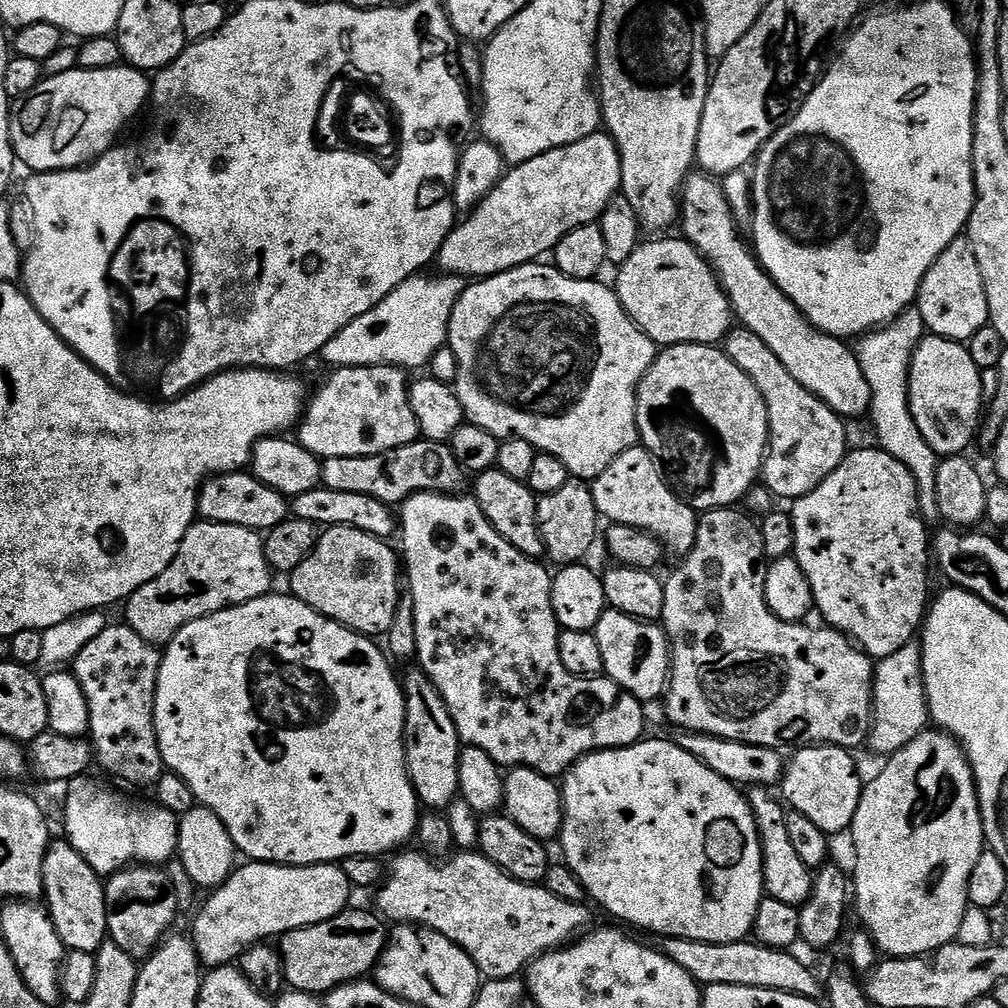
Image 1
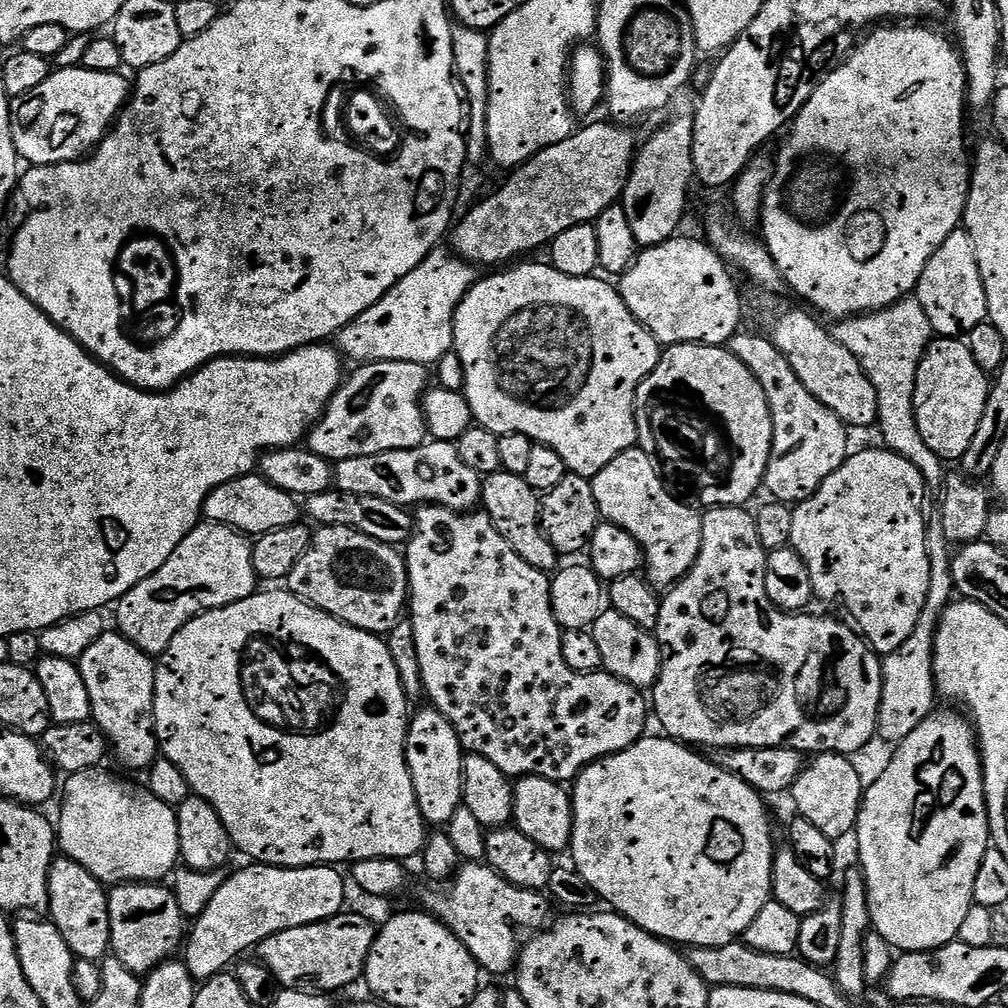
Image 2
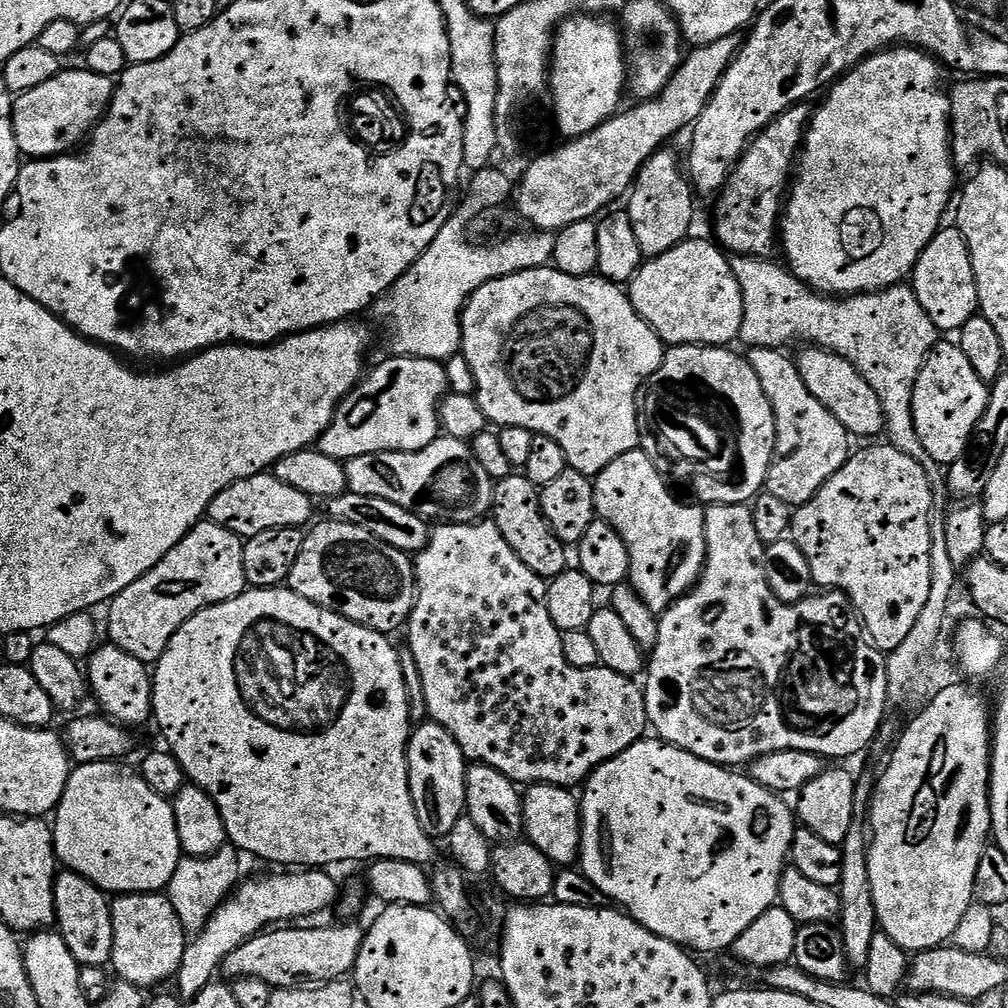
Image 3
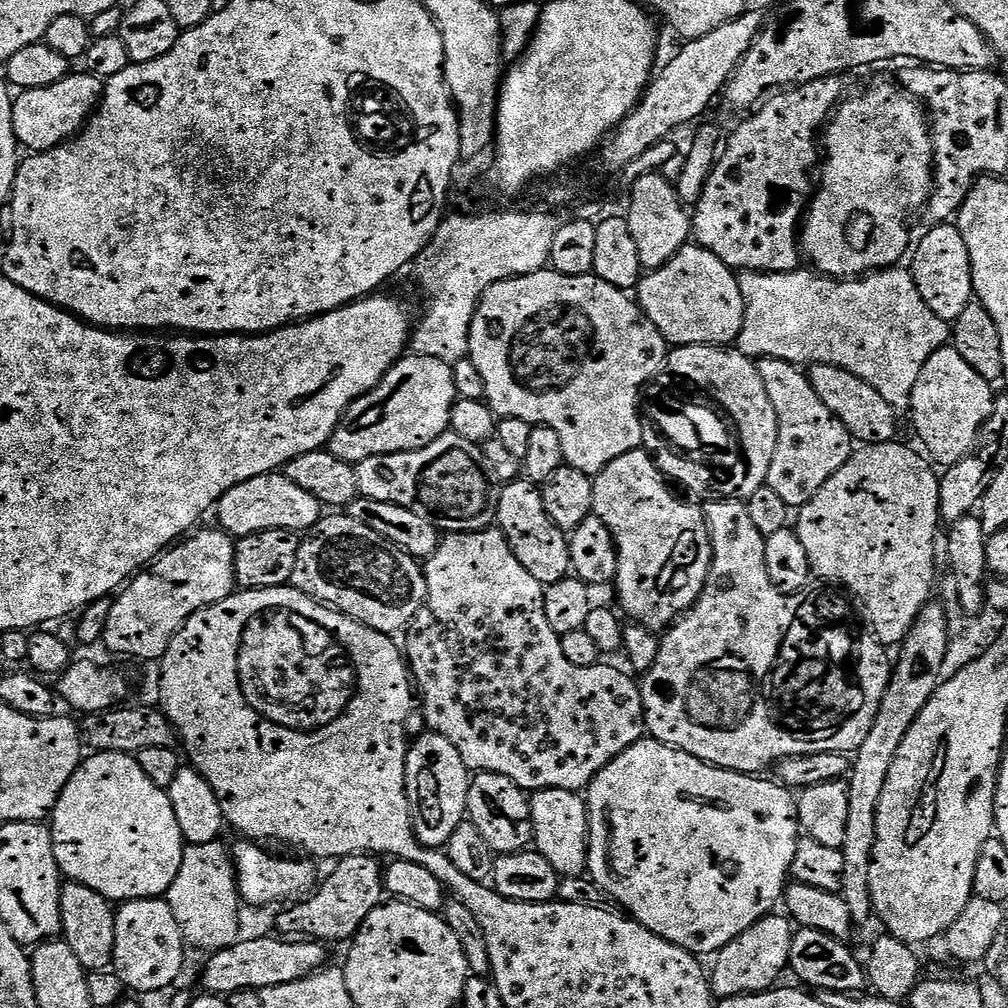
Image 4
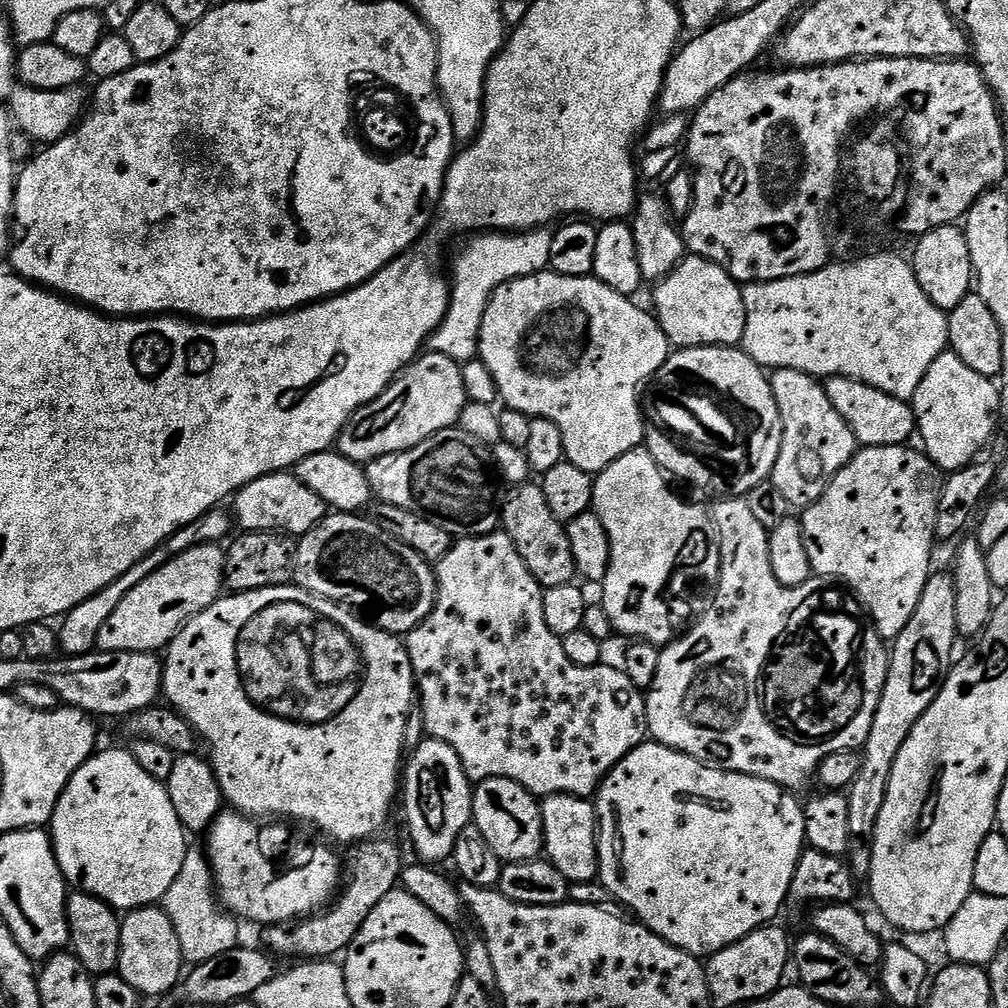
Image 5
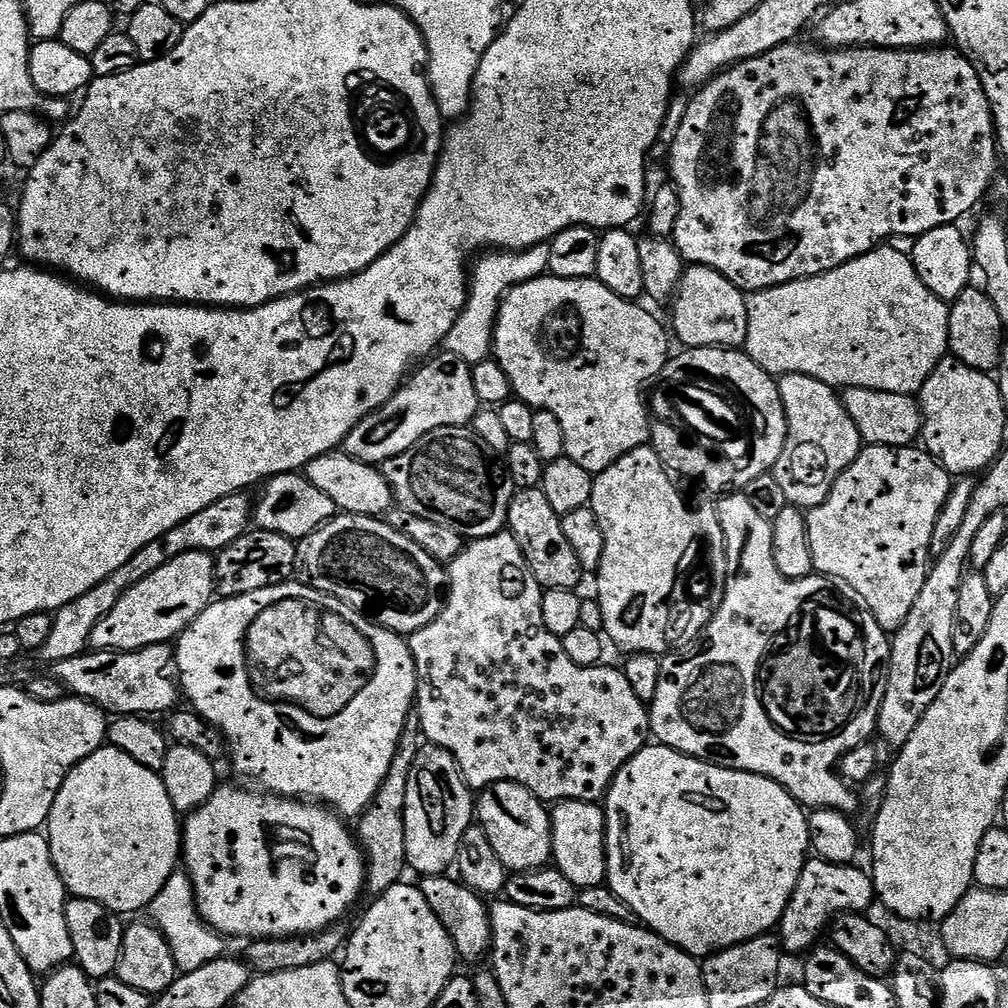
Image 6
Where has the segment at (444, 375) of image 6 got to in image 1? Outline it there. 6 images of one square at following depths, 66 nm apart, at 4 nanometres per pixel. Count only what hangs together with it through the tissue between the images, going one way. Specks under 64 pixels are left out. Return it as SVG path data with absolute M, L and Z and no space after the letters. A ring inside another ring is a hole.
M383 364L377 368L336 368L333 373L307 401L298 425L298 443L303 448L324 460L358 458L421 439L414 410L410 410L410 380L401 369Z

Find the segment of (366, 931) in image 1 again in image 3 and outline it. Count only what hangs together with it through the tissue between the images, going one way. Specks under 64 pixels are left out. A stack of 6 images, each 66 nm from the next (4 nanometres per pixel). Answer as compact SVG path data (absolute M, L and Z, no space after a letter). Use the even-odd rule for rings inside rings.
M342 922L346 924L332 924L329 928L294 928L298 926L276 926L271 930L264 930L259 935L254 935L245 944L238 946L238 950L234 950L234 954L230 954L224 959L224 967L222 969L223 975L228 975L229 981L238 980L241 977L246 978L258 978L262 982L269 984L273 990L279 990L281 988L302 988L305 986L319 986L322 984L332 984L335 980L344 980L345 977L355 969L356 963L358 962L358 952L362 950L362 942L364 941L365 929L359 928L356 924L350 924L354 922Z

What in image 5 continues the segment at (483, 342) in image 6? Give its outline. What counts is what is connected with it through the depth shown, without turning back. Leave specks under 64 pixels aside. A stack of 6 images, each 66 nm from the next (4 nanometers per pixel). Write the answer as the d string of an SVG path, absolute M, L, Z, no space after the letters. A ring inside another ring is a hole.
M543 227L527 232L489 230L473 235L469 239L472 241L457 254L452 264L448 313L428 340L427 347L461 362L477 359L482 318L486 318L486 306L490 306L492 295L506 282L533 276L549 267L553 233L548 231L547 227Z

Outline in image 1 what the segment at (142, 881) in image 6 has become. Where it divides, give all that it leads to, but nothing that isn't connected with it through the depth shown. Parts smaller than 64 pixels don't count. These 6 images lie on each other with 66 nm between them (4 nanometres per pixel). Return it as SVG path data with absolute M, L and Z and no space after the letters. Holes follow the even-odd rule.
M85 774L71 781L67 785L68 797L64 800L64 828L66 833L66 839L69 844L74 846L74 850L78 850L78 854L82 854L82 858L86 858L86 862L90 862L90 866L95 872L102 878L107 878L114 872L119 872L120 869L129 866L135 866L137 864L151 864L153 866L164 866L167 865L167 860L177 855L176 847L178 846L178 830L180 829L180 821L176 815L170 810L161 808L159 804L155 802L149 802L149 804L139 804L136 800L123 800L116 792L111 792L108 788L103 788L96 780L91 780L91 775Z

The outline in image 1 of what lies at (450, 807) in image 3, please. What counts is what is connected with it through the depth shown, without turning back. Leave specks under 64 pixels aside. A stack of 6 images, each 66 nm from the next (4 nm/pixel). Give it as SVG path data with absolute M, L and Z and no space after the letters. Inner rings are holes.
M413 670L403 673L402 687L406 697L404 719L404 758L408 762L408 776L416 789L419 803L428 810L444 810L457 799L458 762L461 742L458 730L446 710L446 702L430 682L425 672Z

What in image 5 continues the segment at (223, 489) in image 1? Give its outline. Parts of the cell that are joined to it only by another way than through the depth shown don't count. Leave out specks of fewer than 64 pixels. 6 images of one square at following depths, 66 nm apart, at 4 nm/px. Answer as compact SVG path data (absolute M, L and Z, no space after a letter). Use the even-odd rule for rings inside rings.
M291 471L275 472L250 482L235 493L234 520L244 532L278 532L299 538L318 526L326 515L326 506L310 486L306 486Z

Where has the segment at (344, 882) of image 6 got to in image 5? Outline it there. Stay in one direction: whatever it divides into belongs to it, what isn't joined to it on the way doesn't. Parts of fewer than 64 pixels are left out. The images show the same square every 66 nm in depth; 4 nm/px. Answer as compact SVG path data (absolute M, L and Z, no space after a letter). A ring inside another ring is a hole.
M224 810L208 827L206 855L223 907L241 921L253 920L257 926L287 925L319 913L337 895L342 884L342 860L336 857L335 850L327 848L332 847L327 843L315 844L312 840L303 840L288 828L264 828L260 832L256 824L259 823L255 819L240 811Z

